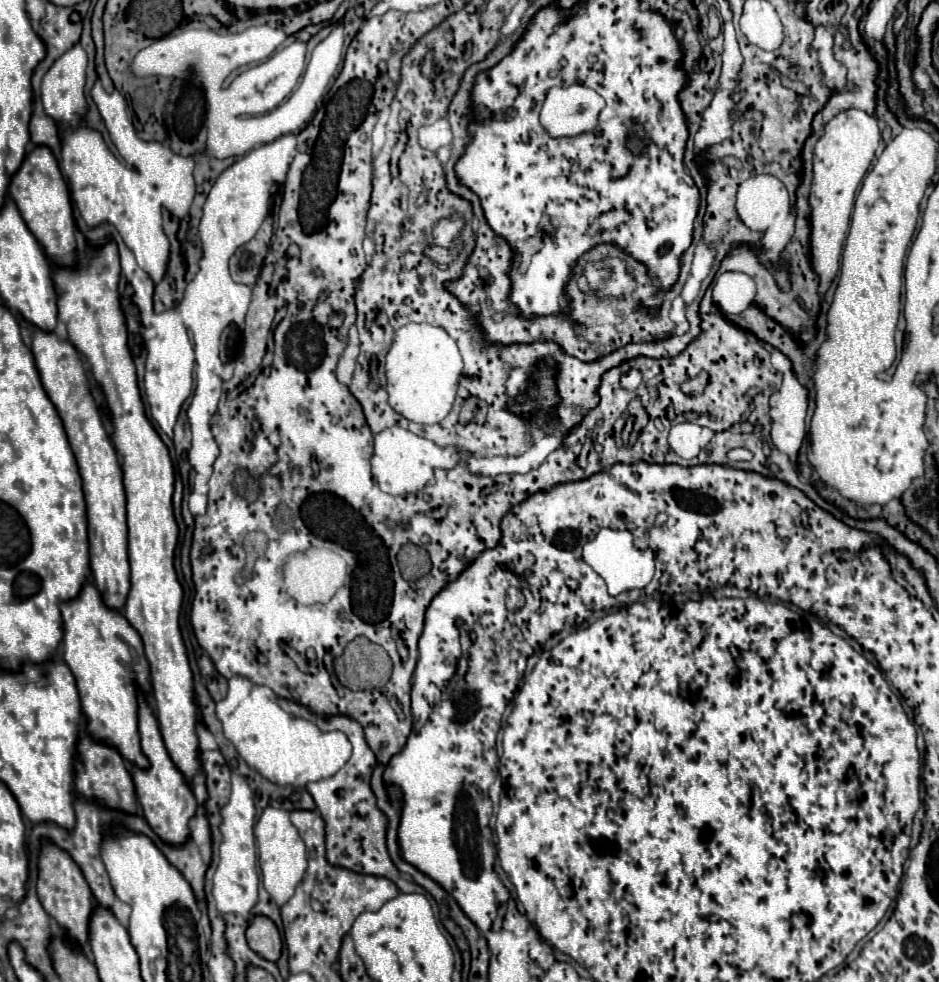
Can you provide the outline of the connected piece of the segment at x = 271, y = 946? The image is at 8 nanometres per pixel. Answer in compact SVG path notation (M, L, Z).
M252 916L246 928L246 940L254 952L276 962L282 952L282 940L276 924L268 916Z

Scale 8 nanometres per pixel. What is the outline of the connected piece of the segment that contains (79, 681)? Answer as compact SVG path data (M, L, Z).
M92 580L80 594L62 604L64 618L64 662L70 666L82 700L82 710L88 720L88 732L112 740L124 758L140 768L148 768L148 760L140 750L138 740L138 688L150 694L150 672L138 632L130 626L120 610L108 608Z

